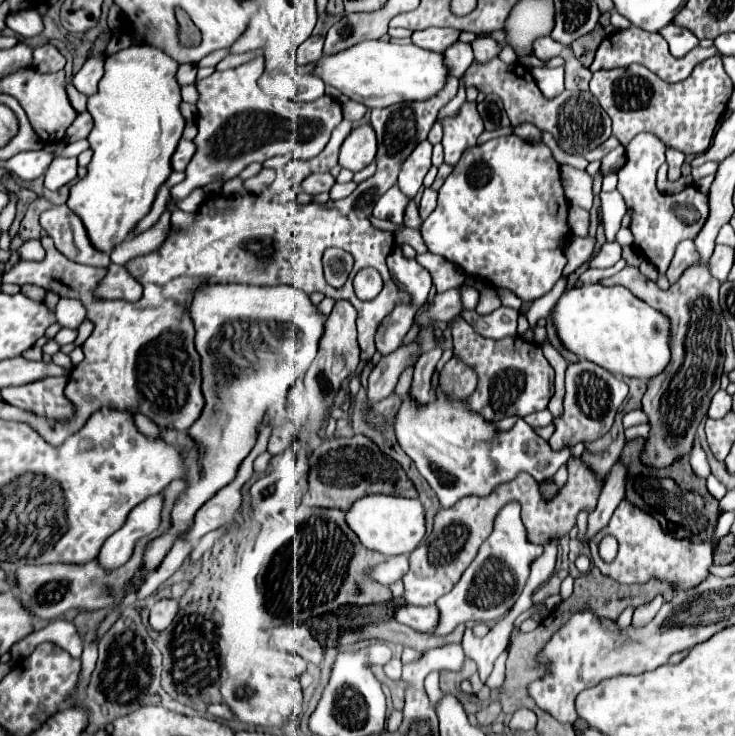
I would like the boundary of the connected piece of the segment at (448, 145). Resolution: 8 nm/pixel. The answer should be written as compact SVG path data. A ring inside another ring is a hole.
M464 101L460 111L454 117L442 119L442 145L444 145L444 163L454 165L468 147L476 145L478 135L484 131L480 114L474 101Z

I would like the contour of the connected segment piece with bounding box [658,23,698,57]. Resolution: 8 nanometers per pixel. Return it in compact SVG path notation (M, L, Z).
M674 23L666 25L662 31L658 31L670 45L670 53L674 57L684 57L690 49L694 49L698 45L698 39L684 27L678 27Z

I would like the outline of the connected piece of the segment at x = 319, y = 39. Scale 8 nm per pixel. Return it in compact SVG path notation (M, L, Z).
M310 35L296 53L296 63L298 65L308 65L312 61L318 61L322 57L322 47L324 47L324 35Z

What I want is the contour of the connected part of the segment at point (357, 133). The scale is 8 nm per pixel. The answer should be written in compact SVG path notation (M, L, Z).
M356 125L340 147L338 165L350 171L362 171L376 157L376 135L370 125Z

